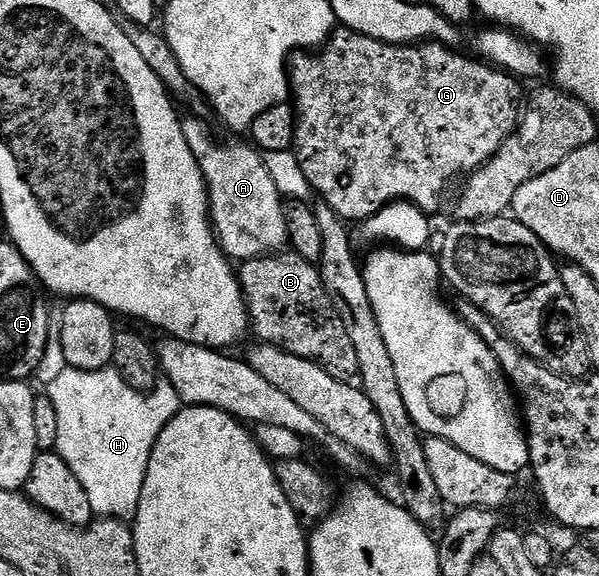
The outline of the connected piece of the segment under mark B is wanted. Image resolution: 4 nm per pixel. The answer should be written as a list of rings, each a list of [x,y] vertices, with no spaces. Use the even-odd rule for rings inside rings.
[[[294,251],[269,253],[238,266],[239,286],[247,303],[250,328],[265,345],[276,345],[289,355],[317,363],[333,379],[354,382],[359,376],[357,354],[321,283],[318,268]]]

